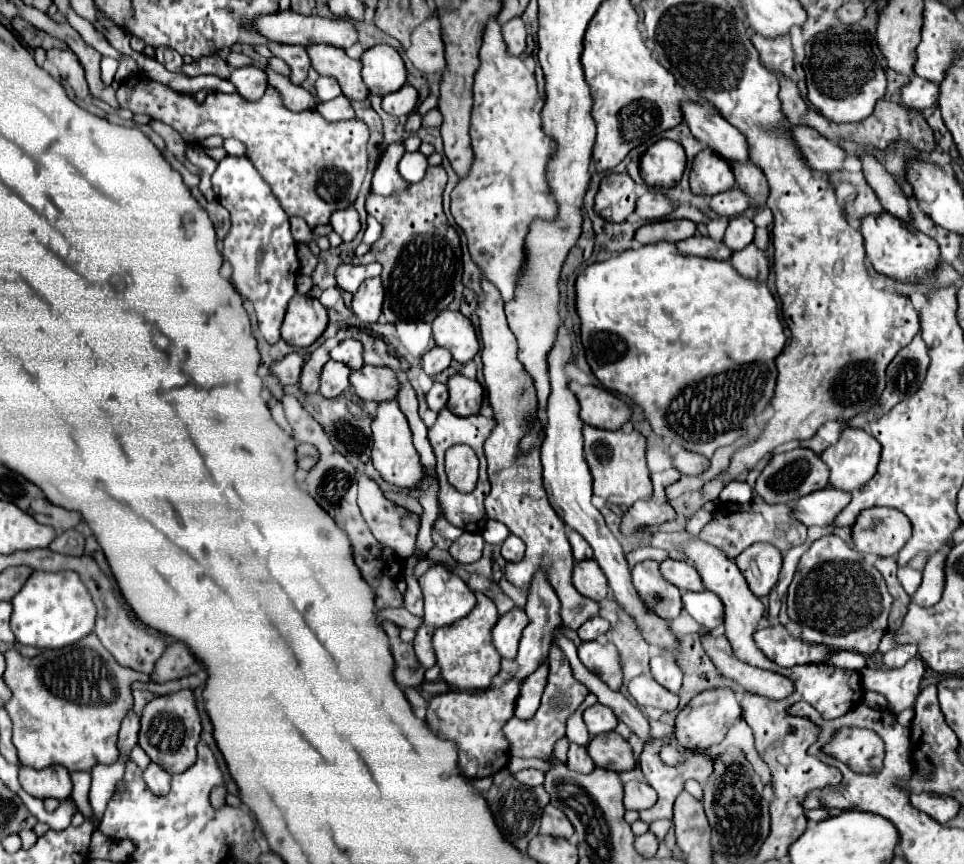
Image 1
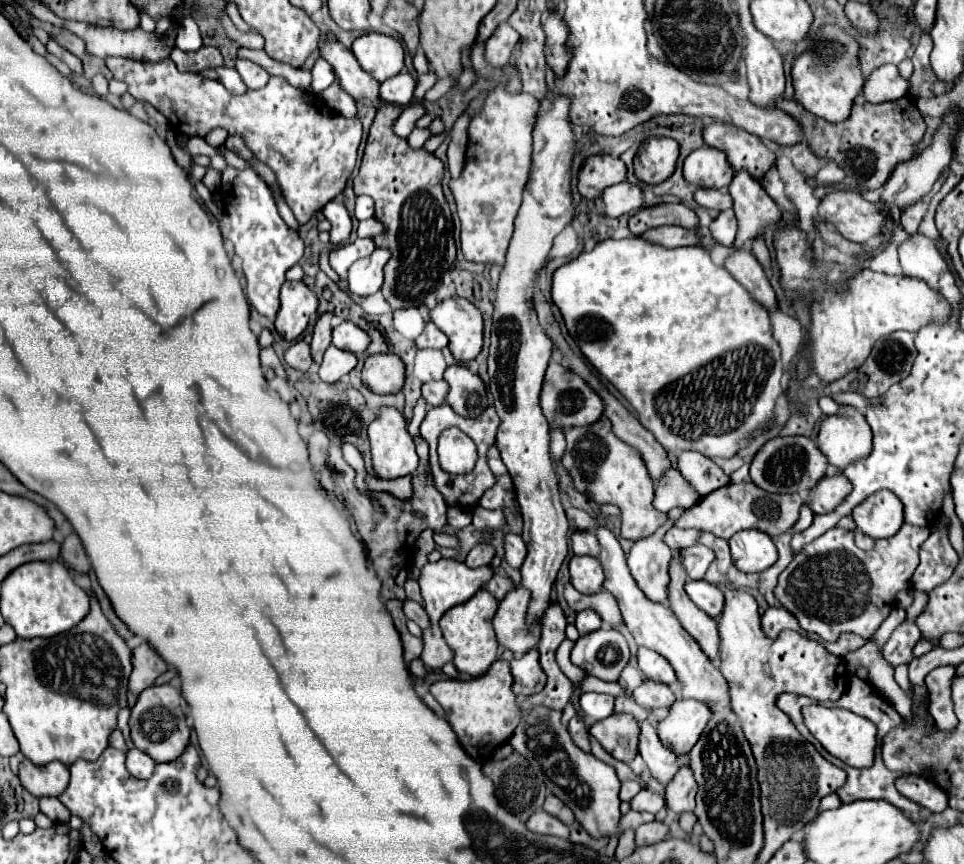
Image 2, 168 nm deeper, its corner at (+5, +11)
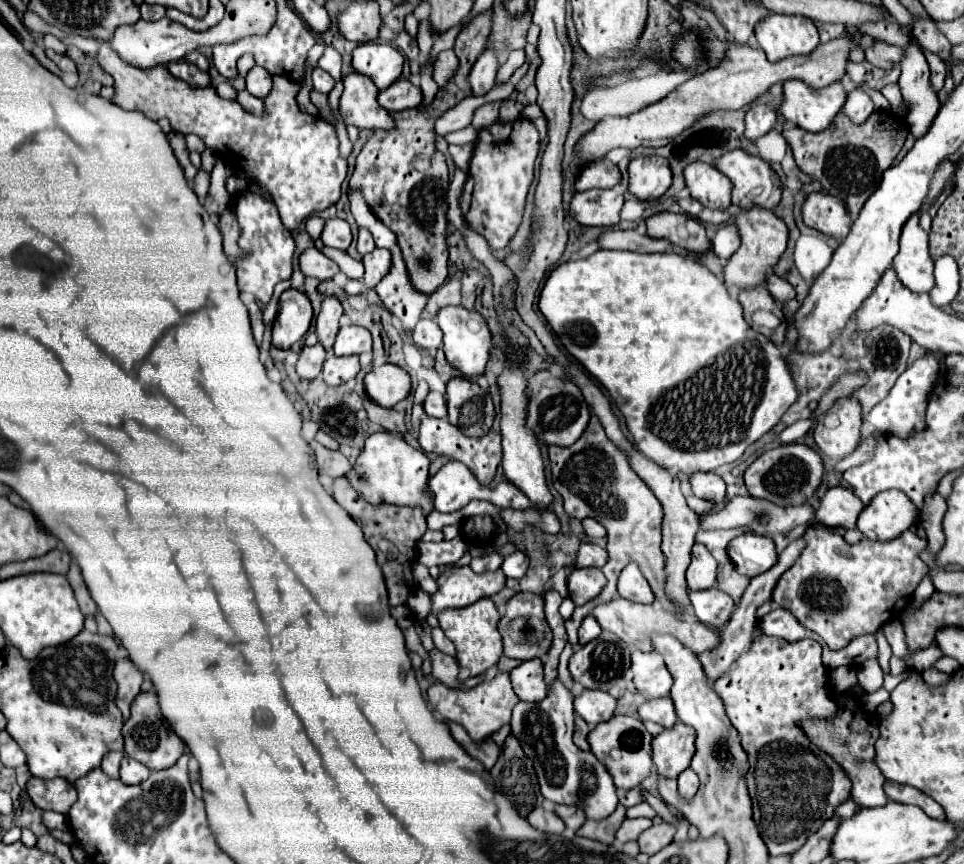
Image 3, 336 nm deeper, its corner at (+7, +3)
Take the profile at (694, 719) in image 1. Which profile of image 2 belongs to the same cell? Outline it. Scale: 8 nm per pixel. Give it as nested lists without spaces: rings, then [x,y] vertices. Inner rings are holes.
[[[675,700],[669,708],[669,716],[659,722],[657,734],[661,742],[675,754],[689,752],[711,720],[713,710],[699,700]]]

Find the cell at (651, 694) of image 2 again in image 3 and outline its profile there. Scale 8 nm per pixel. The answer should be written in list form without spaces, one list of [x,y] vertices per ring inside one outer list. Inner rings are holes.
[[[657,698],[657,700],[649,700],[639,708],[639,718],[641,720],[651,720],[661,724],[663,728],[671,728],[677,722],[677,714],[673,708],[671,698]]]

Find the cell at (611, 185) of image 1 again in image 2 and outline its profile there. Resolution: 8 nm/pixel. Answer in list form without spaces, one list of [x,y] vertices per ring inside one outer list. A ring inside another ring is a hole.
[[[593,156],[589,158],[579,172],[579,192],[587,200],[599,200],[603,190],[627,180],[627,166],[619,158],[611,156]]]

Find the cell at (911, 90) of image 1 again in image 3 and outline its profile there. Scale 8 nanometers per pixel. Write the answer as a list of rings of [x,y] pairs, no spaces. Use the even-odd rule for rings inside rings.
[[[857,88],[857,90],[853,90],[849,96],[847,96],[847,100],[845,100],[845,104],[843,104],[843,112],[849,116],[849,120],[853,122],[853,124],[863,124],[867,118],[869,118],[869,114],[873,112],[873,102],[871,102],[871,98],[861,90],[861,88]]]

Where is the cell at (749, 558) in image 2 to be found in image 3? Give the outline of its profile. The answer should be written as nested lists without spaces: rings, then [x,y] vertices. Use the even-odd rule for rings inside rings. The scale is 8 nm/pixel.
[[[743,534],[729,542],[729,558],[733,560],[739,574],[749,578],[767,572],[777,562],[775,542],[769,536]]]

